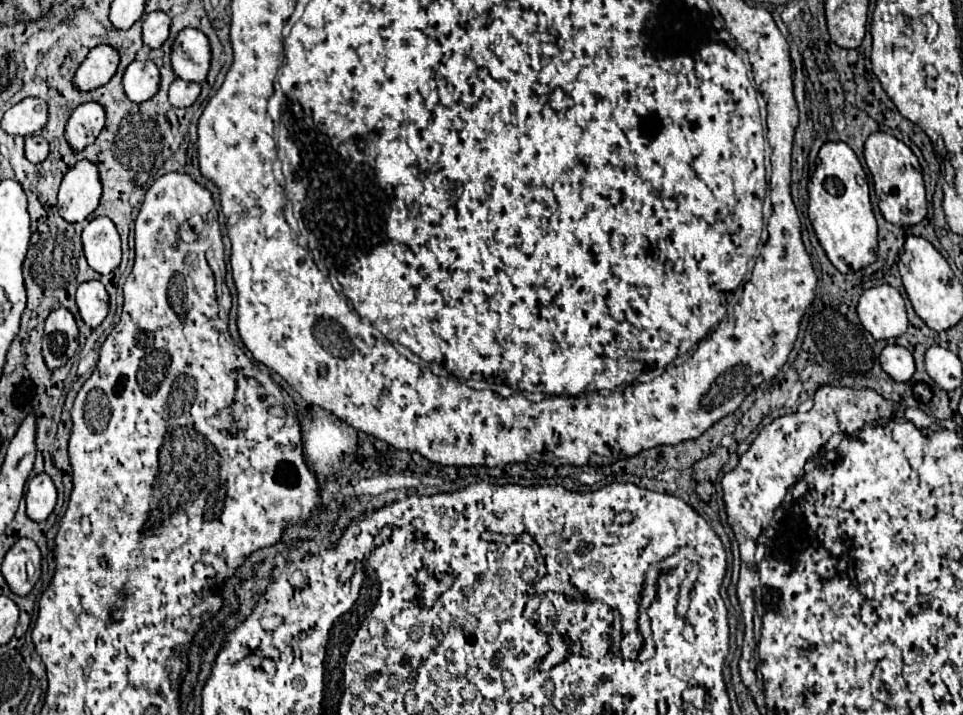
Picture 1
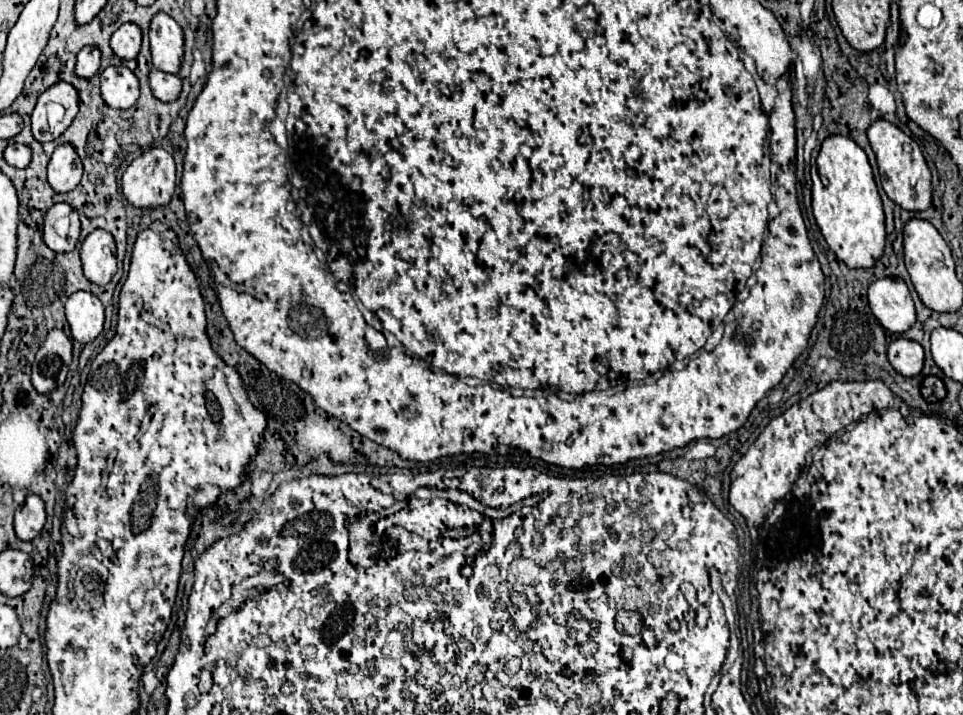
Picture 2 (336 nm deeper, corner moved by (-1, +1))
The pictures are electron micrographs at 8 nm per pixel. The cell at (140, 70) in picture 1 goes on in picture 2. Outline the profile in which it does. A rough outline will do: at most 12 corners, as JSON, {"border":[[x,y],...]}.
{"border":[[110,66],[100,76],[110,108],[136,104],[140,84],[126,66]]}

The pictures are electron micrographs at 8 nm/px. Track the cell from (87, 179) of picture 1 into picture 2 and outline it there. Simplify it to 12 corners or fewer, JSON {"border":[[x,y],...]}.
{"border":[[66,202],[44,218],[44,242],[54,252],[74,250],[80,214]]}

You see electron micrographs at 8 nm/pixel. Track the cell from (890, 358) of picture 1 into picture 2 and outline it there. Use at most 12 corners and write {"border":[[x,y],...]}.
{"border":[[898,338],[888,346],[888,360],[902,376],[918,376],[924,350]]}

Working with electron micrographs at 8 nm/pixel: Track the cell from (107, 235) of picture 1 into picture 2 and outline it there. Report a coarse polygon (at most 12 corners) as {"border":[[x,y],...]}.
{"border":[[94,230],[80,248],[84,276],[108,284],[116,274],[116,242]]}

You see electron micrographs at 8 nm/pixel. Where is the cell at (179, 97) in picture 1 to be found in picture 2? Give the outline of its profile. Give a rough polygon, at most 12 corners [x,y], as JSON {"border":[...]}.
{"border":[[150,72],[158,100],[174,102],[182,92],[176,74]]}

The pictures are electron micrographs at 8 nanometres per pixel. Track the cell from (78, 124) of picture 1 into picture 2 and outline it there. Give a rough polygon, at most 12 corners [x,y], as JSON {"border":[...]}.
{"border":[[60,144],[48,164],[48,182],[68,192],[82,178],[72,144]]}

